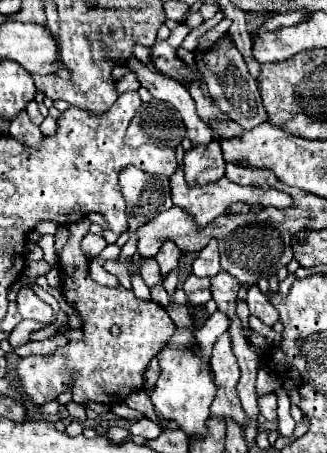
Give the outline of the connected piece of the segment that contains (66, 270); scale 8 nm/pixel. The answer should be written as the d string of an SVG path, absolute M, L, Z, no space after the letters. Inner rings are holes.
M85 216L75 224L69 224L71 236L61 252L61 288L63 294L67 298L67 302L83 316L83 330L85 330L85 340L81 342L69 342L65 348L57 350L53 356L49 358L41 358L41 356L29 356L29 358L21 358L17 364L17 380L23 386L23 394L29 398L31 406L43 406L45 402L53 400L57 394L61 394L61 390L65 390L65 386L69 386L69 382L73 384L73 402L77 404L85 404L85 402L101 402L107 406L113 404L121 404L127 400L129 394L141 390L145 386L145 370L149 360L169 342L169 338L175 332L175 324L169 318L167 310L161 308L159 304L151 302L151 300L139 300L133 296L131 290L125 290L123 286L101 286L97 282L93 282L87 274L87 266L89 266L89 258L81 252L81 238L89 232L89 224L91 220ZM117 324L121 326L121 336L113 338L109 328Z

